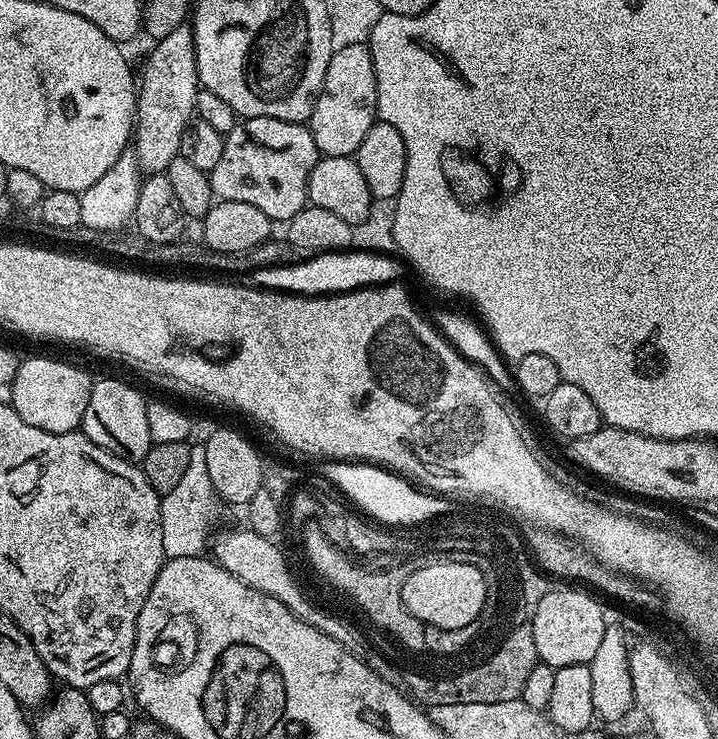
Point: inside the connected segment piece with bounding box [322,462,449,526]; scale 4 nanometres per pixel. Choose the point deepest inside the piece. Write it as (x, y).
(390, 498)

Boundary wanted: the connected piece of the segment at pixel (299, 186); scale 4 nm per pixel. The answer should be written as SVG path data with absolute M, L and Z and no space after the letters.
M250 116L241 119L224 136L222 158L210 174L216 200L250 202L274 222L286 222L308 204L308 183L320 151L307 123L282 122L282 118Z

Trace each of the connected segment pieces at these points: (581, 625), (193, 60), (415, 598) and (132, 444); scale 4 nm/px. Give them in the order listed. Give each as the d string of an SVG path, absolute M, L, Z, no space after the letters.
M568 586L554 592L548 600L540 603L540 612L536 612L536 655L551 668L562 666L589 665L602 643L602 634L606 627L604 608L591 596L588 590L579 592L579 587Z
M182 23L172 34L155 43L156 47L150 54L140 76L137 97L137 123L134 132L134 155L143 173L157 175L165 173L174 158L180 155L182 134L189 122L195 117L197 94L201 92L200 75L197 70L196 38L191 25Z
M440 560L425 568L413 567L412 573L404 579L400 588L402 602L414 618L425 625L440 628L460 628L478 617L486 601L486 582L482 571L472 564L455 560Z
M99 380L90 390L90 402L86 402L86 414L82 431L102 450L129 462L141 462L153 446L150 438L150 422L146 422L149 401L132 384L124 380Z

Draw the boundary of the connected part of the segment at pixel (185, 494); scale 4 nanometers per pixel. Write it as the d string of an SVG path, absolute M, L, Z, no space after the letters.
M198 440L190 444L185 474L176 487L161 497L159 517L162 521L163 552L167 559L201 555L209 543L210 530L217 522L222 506L206 471L206 448L203 441Z

